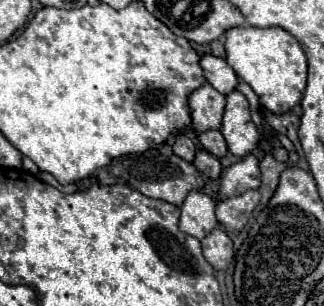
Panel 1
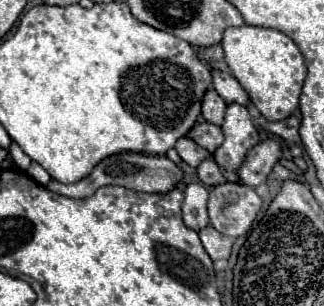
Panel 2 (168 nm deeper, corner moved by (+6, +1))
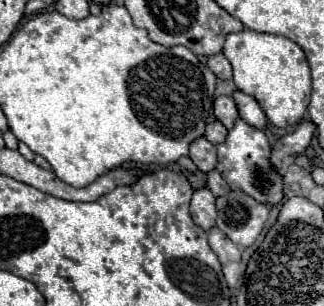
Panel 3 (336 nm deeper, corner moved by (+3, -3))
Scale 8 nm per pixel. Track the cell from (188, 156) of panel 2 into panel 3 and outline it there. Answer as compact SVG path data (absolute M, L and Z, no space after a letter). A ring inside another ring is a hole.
M199 137L191 143L191 153L189 157L193 159L193 163L203 171L209 173L215 169L217 163L217 155L215 155L215 145L209 143L205 137Z

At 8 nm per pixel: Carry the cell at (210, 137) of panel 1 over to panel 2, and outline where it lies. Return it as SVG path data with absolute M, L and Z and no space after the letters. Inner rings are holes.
M206 121L196 123L196 125L188 131L186 137L188 137L188 139L194 139L194 141L196 141L200 147L204 147L208 153L214 153L216 147L218 147L218 145L222 143L222 139L224 139L220 127L218 127L218 125L212 125L212 123L206 123Z

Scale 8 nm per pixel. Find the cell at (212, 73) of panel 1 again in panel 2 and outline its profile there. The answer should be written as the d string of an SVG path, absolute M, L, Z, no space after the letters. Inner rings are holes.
M212 69L212 85L216 93L226 101L226 103L248 103L248 93L240 87L240 83L226 71L216 71Z

